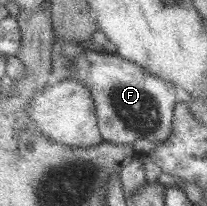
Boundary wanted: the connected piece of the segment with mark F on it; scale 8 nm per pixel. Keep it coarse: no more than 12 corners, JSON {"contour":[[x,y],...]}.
{"contour":[[85,49],[68,78],[95,101],[103,141],[164,141],[174,87]]}

